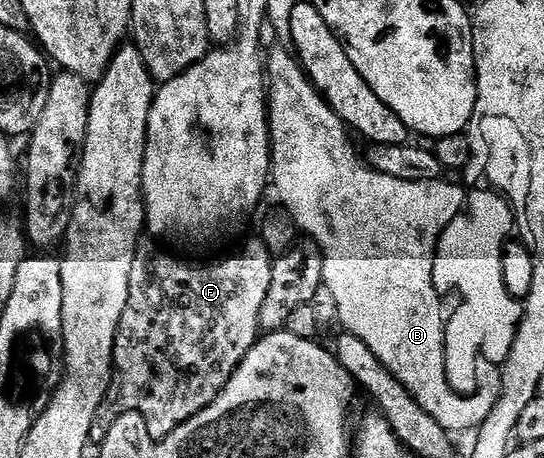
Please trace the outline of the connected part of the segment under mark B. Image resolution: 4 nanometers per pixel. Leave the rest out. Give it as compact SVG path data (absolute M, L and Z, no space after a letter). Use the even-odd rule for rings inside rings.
M276 45L266 52L265 86L269 92L273 191L275 187L284 203L280 204L294 219L296 228L302 234L304 231L307 234L304 236L310 237L323 252L323 287L335 302L335 311L343 322L342 330L353 337L361 337L361 341L373 349L373 357L397 377L437 425L449 433L474 432L485 417L489 417L493 404L491 399L487 399L487 403L475 403L475 399L447 399L439 307L435 307L435 291L431 291L435 245L443 229L464 210L464 188L459 183L460 188L439 179L405 181L372 171L355 152L348 128L307 78L298 58L288 48Z

